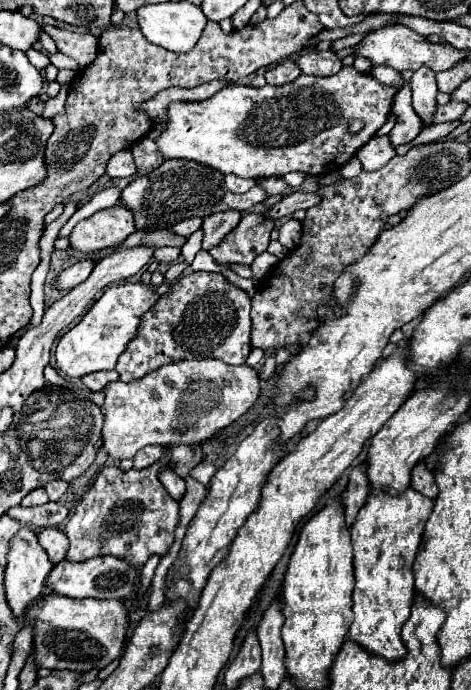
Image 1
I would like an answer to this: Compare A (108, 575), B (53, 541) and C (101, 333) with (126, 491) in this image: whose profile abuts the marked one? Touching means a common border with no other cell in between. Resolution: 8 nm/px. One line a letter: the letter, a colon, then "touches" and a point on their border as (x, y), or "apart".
A: touches (105, 555)
B: touches (68, 543)
C: apart

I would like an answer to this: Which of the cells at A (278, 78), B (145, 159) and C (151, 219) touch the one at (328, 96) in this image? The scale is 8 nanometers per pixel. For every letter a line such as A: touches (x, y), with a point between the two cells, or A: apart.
A: touches (285, 83)
B: touches (159, 149)
C: touches (199, 162)

